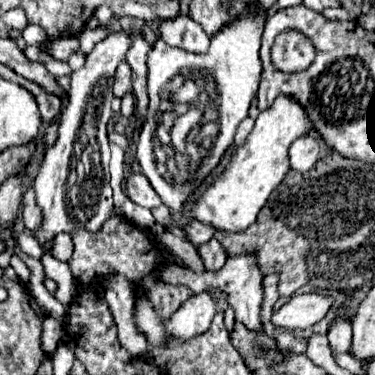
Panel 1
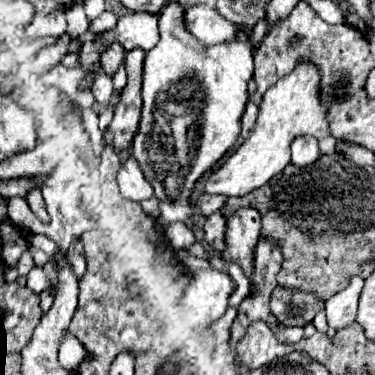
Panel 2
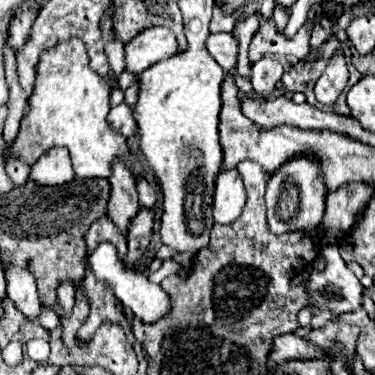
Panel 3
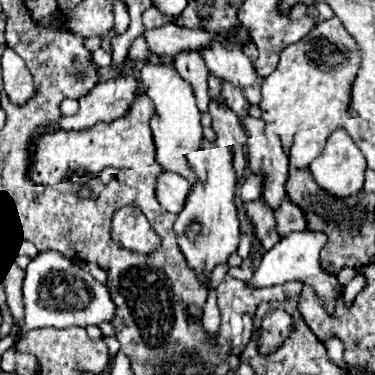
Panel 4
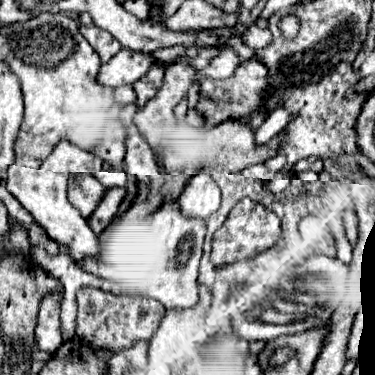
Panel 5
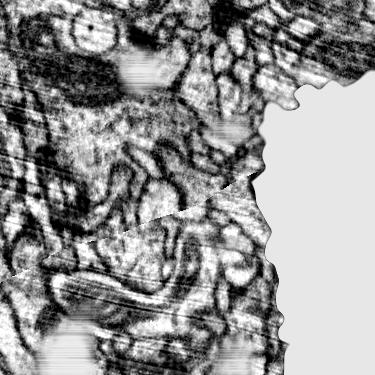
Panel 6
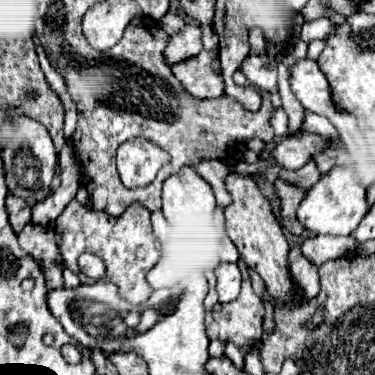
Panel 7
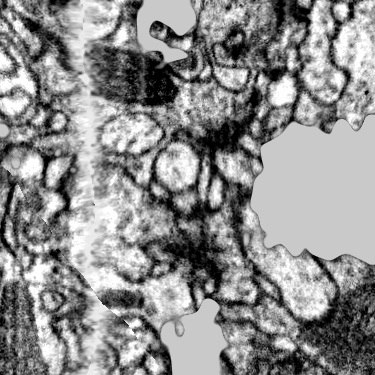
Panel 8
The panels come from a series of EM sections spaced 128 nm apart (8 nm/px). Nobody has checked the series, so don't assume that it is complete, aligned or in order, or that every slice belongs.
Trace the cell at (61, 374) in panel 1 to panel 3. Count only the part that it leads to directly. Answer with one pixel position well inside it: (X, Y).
(290, 347)

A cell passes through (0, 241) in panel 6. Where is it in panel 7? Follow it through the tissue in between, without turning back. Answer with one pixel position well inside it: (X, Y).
(19, 214)

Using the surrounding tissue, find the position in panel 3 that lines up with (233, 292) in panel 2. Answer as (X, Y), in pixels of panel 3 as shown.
(135, 305)

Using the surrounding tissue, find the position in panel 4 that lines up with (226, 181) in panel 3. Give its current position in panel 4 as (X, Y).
(164, 178)

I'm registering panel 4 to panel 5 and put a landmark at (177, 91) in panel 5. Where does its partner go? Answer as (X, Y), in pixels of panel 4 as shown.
(207, 98)

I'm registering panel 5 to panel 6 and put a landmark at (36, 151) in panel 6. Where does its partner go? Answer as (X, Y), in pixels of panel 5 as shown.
(337, 136)

